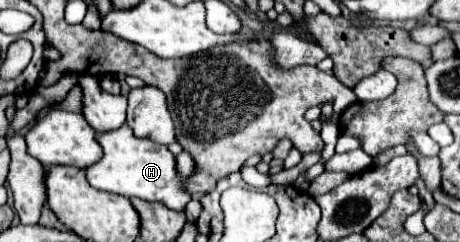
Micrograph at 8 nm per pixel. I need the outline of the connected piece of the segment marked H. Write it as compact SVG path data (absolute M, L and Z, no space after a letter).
M122 125L114 131L100 133L98 143L104 151L102 159L86 167L86 179L94 189L118 193L124 197L140 197L146 201L164 201L166 207L174 211L184 211L190 201L190 193L184 191L182 181L176 173L176 159L166 145L158 145L150 139L134 137L128 125Z

